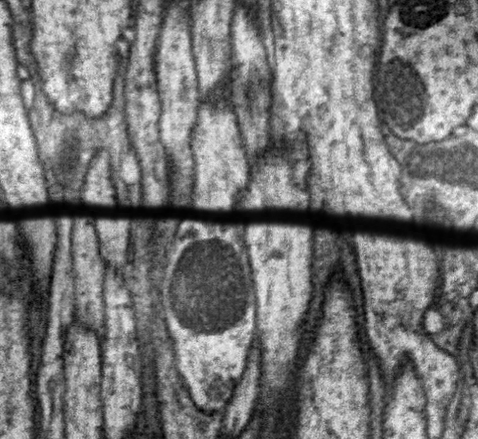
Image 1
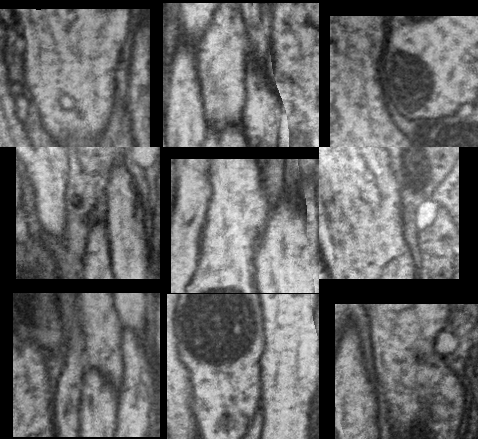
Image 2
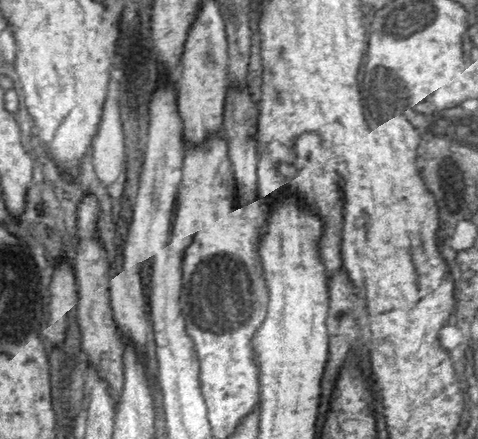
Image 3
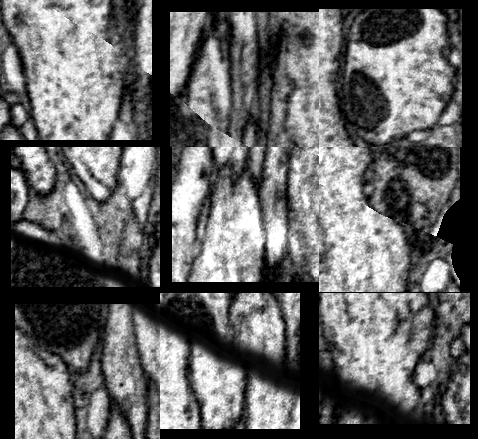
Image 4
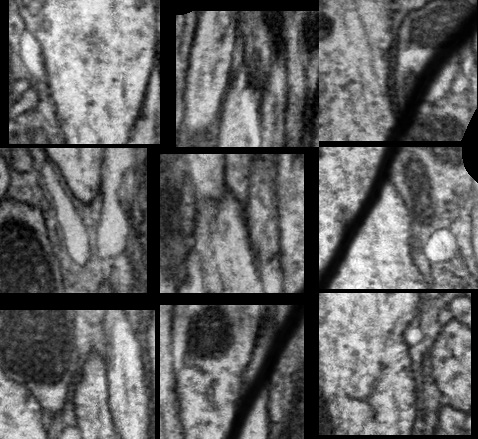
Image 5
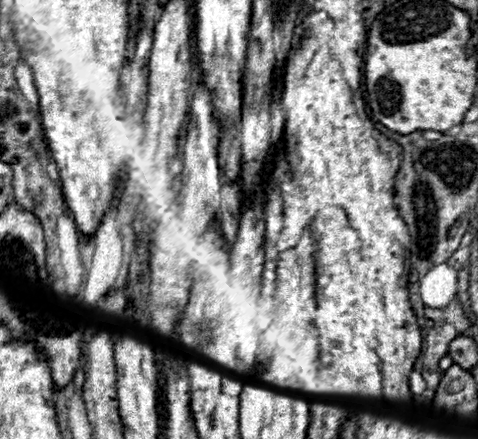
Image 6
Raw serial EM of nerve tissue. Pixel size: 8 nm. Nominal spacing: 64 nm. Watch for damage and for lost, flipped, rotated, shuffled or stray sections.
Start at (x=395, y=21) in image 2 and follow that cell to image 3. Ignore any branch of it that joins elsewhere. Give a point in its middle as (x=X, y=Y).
(x=417, y=72)

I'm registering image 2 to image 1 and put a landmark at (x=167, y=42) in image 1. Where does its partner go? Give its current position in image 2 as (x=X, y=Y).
(x=175, y=45)

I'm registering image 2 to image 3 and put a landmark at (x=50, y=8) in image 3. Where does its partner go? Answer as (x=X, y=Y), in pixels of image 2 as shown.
(x=58, y=21)

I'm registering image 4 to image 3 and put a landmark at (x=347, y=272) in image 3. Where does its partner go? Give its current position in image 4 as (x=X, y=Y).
(x=323, y=307)

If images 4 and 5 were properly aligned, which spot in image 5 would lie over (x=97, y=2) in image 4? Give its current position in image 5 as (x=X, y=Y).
(x=143, y=4)

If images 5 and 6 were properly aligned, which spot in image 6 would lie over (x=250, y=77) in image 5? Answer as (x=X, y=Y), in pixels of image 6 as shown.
(x=213, y=68)

